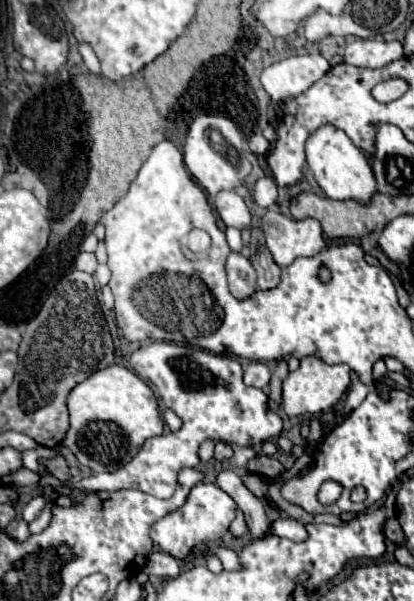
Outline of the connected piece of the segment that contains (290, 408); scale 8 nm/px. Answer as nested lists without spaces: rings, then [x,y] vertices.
[[[315,357],[301,359],[301,367],[291,371],[283,381],[283,409],[287,415],[315,415],[333,409],[349,391],[351,375],[347,365],[327,365]]]

